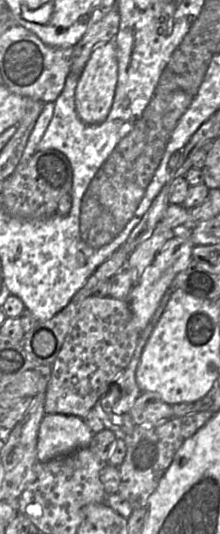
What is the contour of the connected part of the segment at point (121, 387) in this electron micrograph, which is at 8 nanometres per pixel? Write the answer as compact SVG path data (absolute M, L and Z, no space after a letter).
M170 287L162 297L161 302L148 325L141 332L136 349L129 365L110 384L107 392L96 402L93 410L101 419L106 429L113 431L117 438L123 438L122 415L129 413L141 390L136 382L136 370L147 341L161 318L173 291Z

